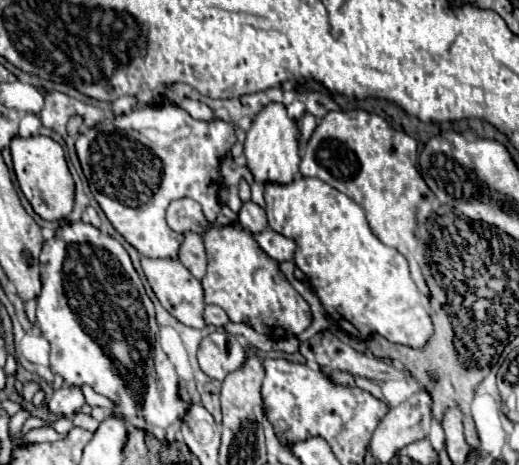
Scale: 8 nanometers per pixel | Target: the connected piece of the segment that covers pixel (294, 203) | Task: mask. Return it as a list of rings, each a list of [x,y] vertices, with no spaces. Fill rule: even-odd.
[[[300,177],[288,185],[266,183],[264,201],[270,227],[296,241],[298,251],[294,263],[308,277],[314,293],[318,295],[324,311],[334,325],[358,339],[368,339],[370,335],[378,333],[392,343],[402,343],[408,347],[426,345],[426,339],[432,335],[432,321],[422,293],[410,279],[408,261],[394,247],[384,245],[372,233],[364,209],[356,201],[316,177]]]

